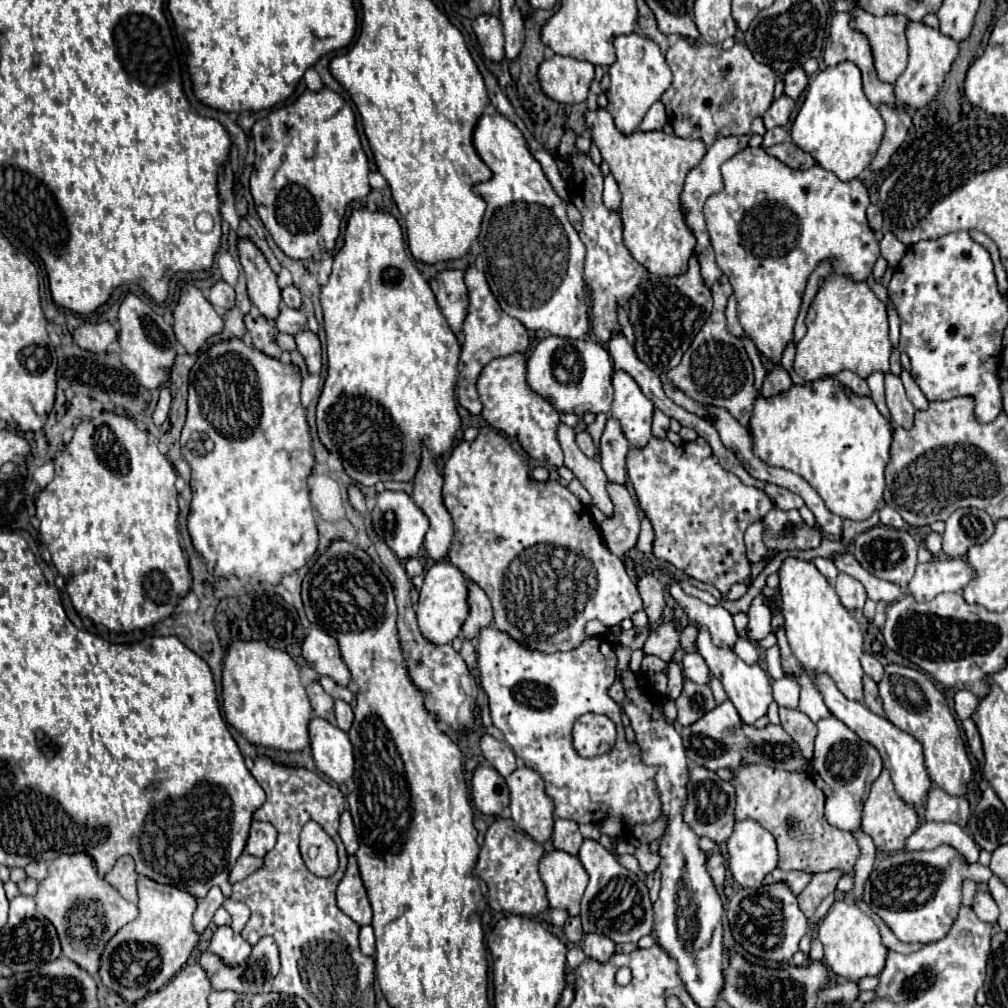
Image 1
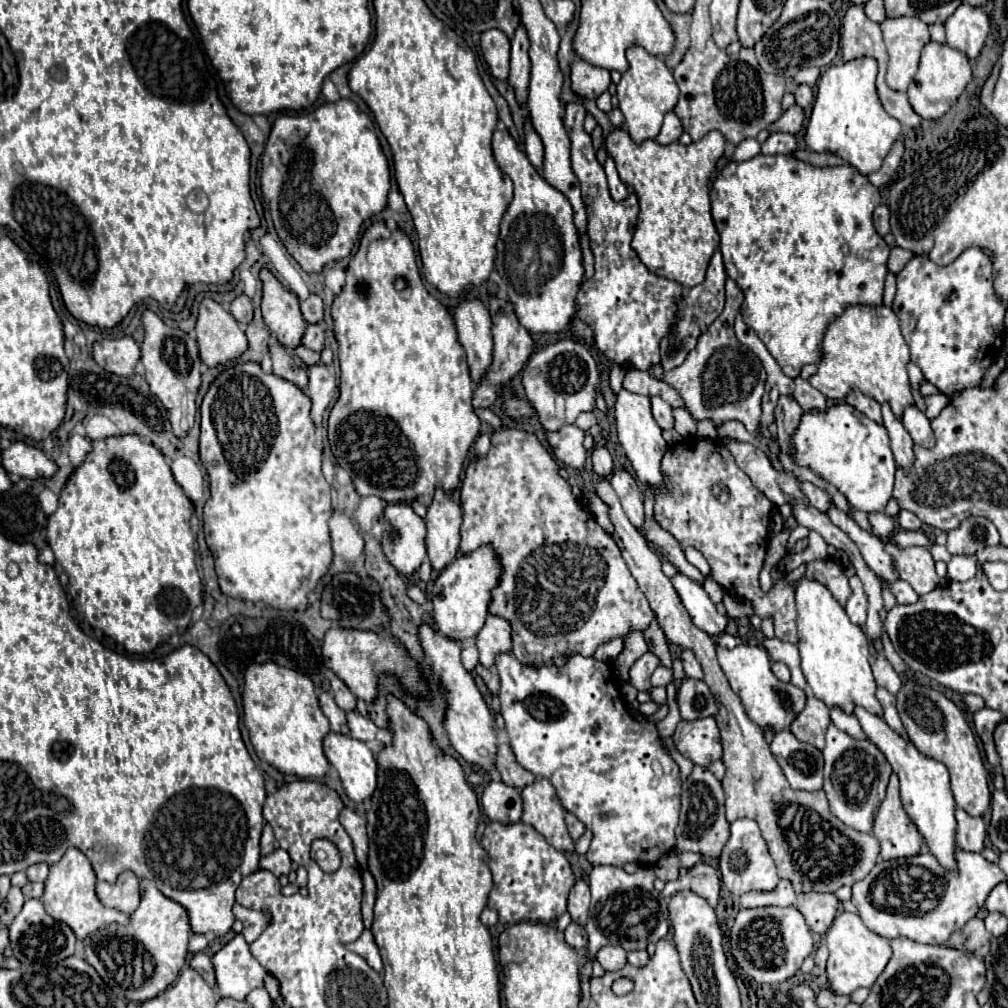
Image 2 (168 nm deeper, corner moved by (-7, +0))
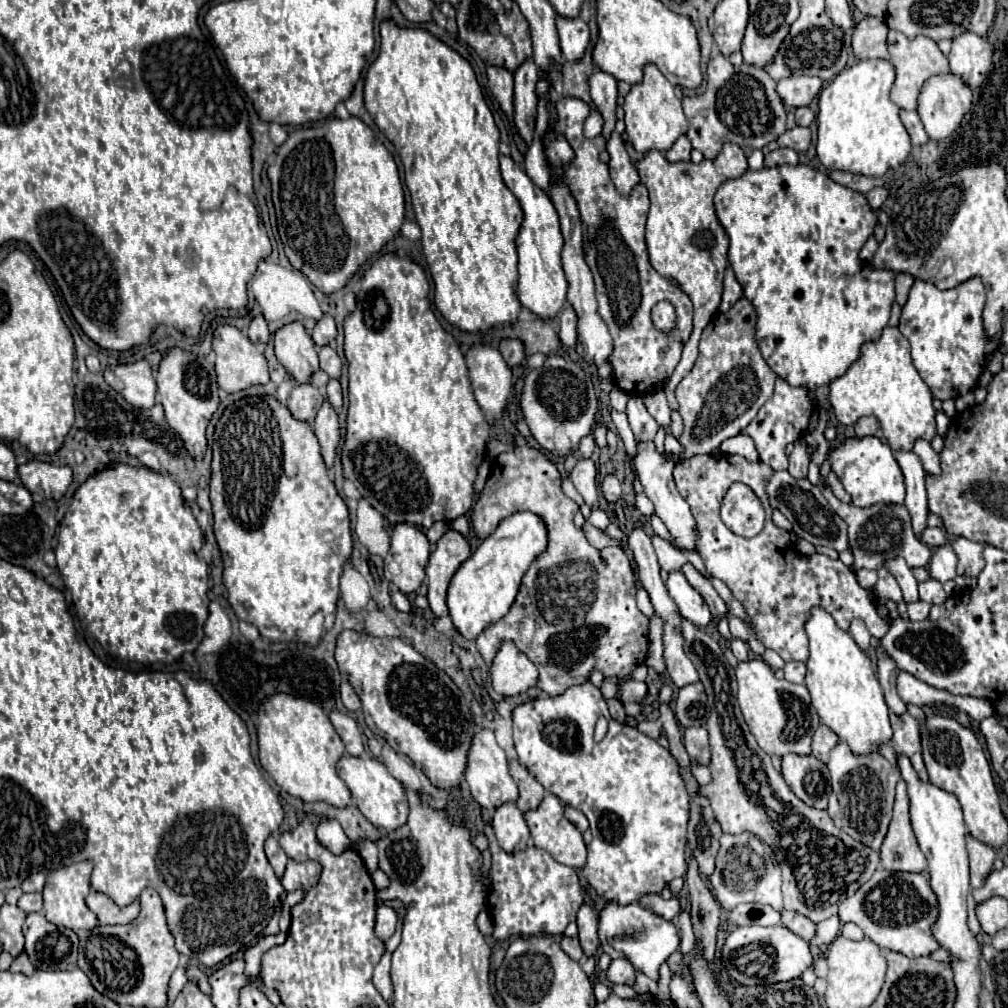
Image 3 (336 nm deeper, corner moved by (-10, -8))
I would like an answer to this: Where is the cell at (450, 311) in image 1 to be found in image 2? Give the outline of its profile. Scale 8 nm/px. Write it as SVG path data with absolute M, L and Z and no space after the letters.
M464 298L454 310L458 342L468 354L468 366L474 382L478 382L492 362L490 314L478 298Z

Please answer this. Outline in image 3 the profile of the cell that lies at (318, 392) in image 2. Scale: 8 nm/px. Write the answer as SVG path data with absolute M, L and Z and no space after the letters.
M325 402L321 406L321 410L317 412L315 418L315 436L319 438L321 444L321 454L323 460L327 464L327 468L333 468L333 460L335 460L335 450L341 442L341 432L339 432L339 422L337 422L337 412L329 406L329 402Z

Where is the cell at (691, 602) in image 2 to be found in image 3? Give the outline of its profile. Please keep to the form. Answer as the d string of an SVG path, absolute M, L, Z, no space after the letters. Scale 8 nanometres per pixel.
M671 570L665 586L683 618L691 620L697 626L707 626L713 620L701 594L687 582L681 570Z

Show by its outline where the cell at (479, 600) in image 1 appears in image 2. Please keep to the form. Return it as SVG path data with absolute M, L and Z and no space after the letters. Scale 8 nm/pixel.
M488 614L484 628L476 634L476 648L480 652L480 664L484 668L490 668L496 654L512 650L510 624L500 616Z

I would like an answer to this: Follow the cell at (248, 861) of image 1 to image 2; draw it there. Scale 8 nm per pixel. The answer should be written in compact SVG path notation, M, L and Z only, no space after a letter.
M278 848L278 850L274 850L272 854L268 854L268 856L264 856L260 860L260 868L262 870L268 870L274 876L280 878L282 874L288 874L290 872L290 856L282 848Z

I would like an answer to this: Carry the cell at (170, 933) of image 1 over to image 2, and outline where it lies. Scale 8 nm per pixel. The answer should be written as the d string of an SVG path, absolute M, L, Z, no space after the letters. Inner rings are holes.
M142 880L140 888L142 902L130 916L132 922L128 926L110 924L84 940L86 962L96 968L116 996L132 1002L146 1002L154 998L178 978L180 968L186 962L188 940L192 934L188 910L182 904L164 896L152 880ZM138 946L144 950L142 954L136 950Z

